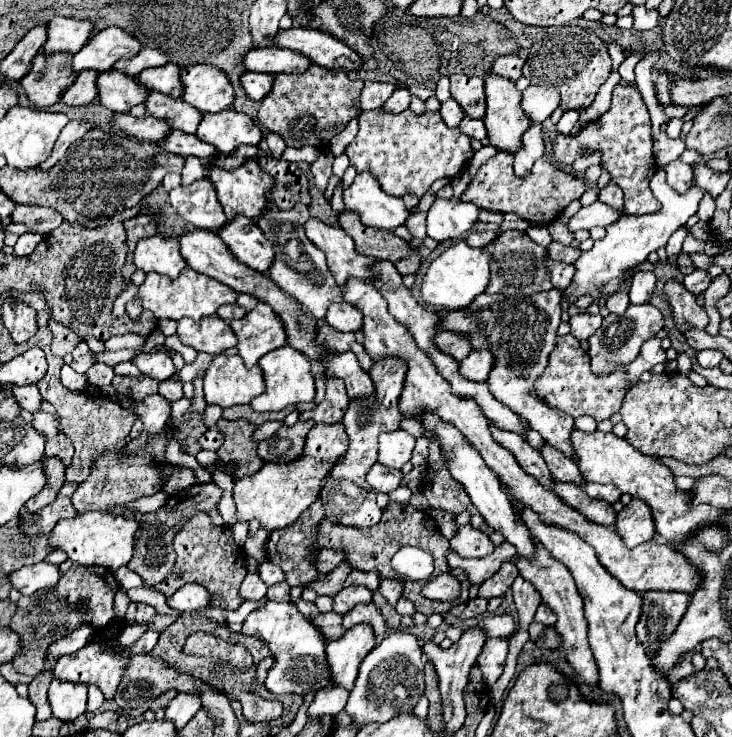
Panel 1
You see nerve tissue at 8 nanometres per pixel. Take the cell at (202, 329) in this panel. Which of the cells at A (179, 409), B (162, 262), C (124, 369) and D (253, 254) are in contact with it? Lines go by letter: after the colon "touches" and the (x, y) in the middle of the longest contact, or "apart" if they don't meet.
A: apart
B: apart
C: apart
D: apart

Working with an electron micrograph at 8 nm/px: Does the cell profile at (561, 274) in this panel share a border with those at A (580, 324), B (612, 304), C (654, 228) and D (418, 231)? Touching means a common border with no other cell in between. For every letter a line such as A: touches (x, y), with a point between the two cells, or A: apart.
A: apart
B: apart
C: touches (572, 277)
D: apart

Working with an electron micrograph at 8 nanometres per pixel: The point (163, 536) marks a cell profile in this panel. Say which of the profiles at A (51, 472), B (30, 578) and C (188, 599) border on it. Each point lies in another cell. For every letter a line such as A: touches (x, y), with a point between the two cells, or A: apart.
A: apart
B: apart
C: apart

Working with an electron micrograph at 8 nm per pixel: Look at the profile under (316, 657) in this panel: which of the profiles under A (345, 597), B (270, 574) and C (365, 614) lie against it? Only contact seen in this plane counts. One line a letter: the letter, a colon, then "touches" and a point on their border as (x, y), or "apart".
A: apart
B: apart
C: apart

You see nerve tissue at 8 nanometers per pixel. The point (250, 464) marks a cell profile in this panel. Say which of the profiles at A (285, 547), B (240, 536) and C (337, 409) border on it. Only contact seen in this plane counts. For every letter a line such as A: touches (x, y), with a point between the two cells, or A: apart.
A: apart
B: apart
C: apart

